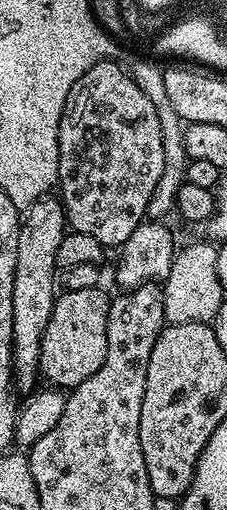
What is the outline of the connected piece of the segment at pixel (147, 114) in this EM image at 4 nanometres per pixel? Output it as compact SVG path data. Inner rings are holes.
M114 60L97 62L92 64L92 68L88 68L88 72L84 72L84 76L80 76L80 80L76 80L76 84L64 104L64 112L60 120L60 132L58 133L58 147L60 148L60 156L58 157L57 189L62 190L60 201L62 207L66 210L66 221L69 229L76 232L85 232L95 240L100 240L103 248L110 248L110 246L114 246L113 248L122 247L128 240L128 236L132 236L132 232L136 232L136 228L146 218L148 200L152 200L152 192L156 192L156 184L160 184L160 176L166 171L160 116L156 116L156 108L152 104L152 100L148 100L148 96L144 96L140 84L136 84L133 73L127 67L125 70L124 67L117 66Z

